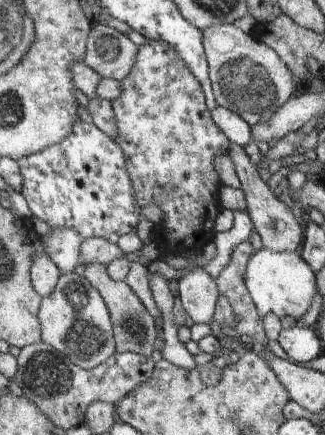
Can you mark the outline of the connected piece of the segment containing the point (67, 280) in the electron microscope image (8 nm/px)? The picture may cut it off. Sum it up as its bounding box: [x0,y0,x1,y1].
[38,271,115,369]

